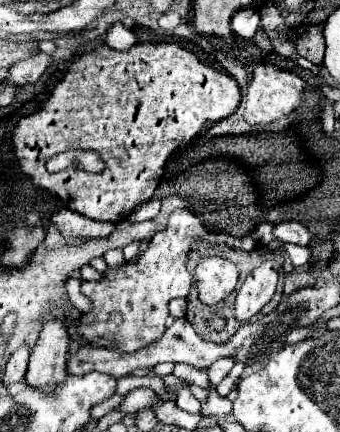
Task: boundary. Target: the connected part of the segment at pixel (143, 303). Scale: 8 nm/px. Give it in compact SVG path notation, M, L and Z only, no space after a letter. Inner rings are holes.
M187 208L175 210L169 216L167 228L157 232L149 244L149 248L141 254L137 264L127 264L121 270L103 272L101 282L83 282L81 294L91 300L91 312L81 314L77 334L93 344L93 346L115 346L121 352L141 350L147 344L161 338L165 332L165 320L169 316L169 300L171 298L187 298L193 278L187 272L187 254L197 242L205 244L227 244L233 248L249 248L255 250L257 242L247 236L229 236L225 232L211 232L203 226L203 222L189 212Z

